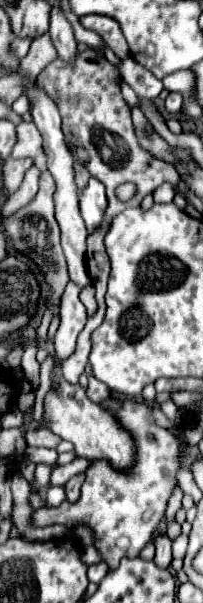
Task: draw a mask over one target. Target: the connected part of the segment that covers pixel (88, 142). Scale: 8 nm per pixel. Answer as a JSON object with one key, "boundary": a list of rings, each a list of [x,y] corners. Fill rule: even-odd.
{"boundary":[[[94,49],[80,51],[74,65],[66,65],[60,59],[56,59],[36,79],[38,85],[44,87],[50,93],[50,97],[58,103],[58,109],[62,111],[62,125],[64,125],[62,129],[64,129],[64,135],[66,135],[70,147],[84,161],[90,175],[106,185],[106,195],[108,195],[108,209],[104,215],[104,223],[94,235],[88,237],[88,251],[86,251],[86,265],[90,271],[92,285],[96,289],[98,311],[94,317],[88,319],[86,327],[82,329],[82,333],[78,337],[76,353],[62,367],[65,380],[73,385],[79,382],[80,373],[84,372],[84,367],[88,362],[92,331],[102,325],[104,315],[106,315],[104,295],[106,295],[106,285],[108,285],[108,275],[110,275],[110,257],[106,253],[104,237],[106,237],[106,231],[110,229],[112,219],[128,207],[138,207],[146,195],[154,193],[166,181],[172,183],[172,187],[178,187],[178,179],[180,179],[174,165],[152,157],[148,151],[144,151],[140,147],[138,137],[134,133],[132,119],[130,119],[130,107],[120,93],[118,79],[120,79],[120,73],[116,71],[116,67],[112,63],[108,63],[102,53],[98,53]],[[122,183],[136,185],[136,193],[128,201],[122,201],[116,195],[116,189]]]}

